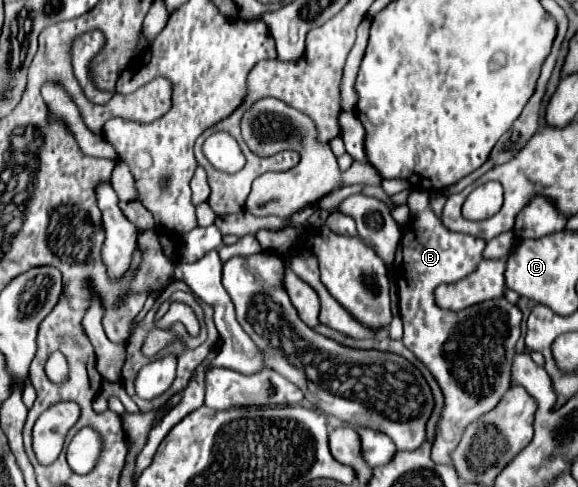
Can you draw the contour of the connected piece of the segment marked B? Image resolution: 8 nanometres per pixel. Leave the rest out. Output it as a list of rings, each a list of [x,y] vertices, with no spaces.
[[[413,190],[409,196],[409,208],[411,208],[411,222],[405,226],[397,254],[395,254],[395,266],[397,266],[397,286],[399,286],[399,314],[403,320],[403,344],[431,370],[435,380],[439,382],[443,396],[445,396],[445,410],[441,414],[441,420],[437,424],[437,440],[431,450],[431,458],[437,464],[451,466],[451,450],[459,444],[459,438],[463,436],[463,430],[475,422],[475,418],[487,414],[493,410],[505,390],[511,388],[511,362],[517,354],[515,346],[521,336],[521,310],[513,304],[509,304],[505,298],[501,300],[489,300],[481,302],[479,306],[469,306],[465,310],[443,310],[435,304],[435,286],[441,283],[457,282],[472,273],[483,259],[485,240],[451,232],[447,230],[441,220],[429,210],[429,194],[425,190]]]

